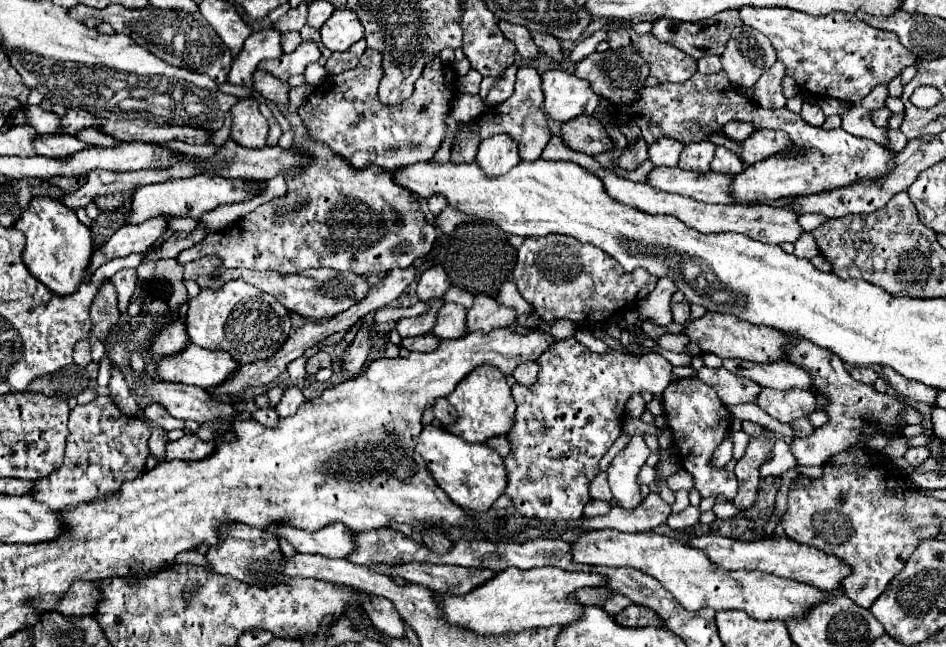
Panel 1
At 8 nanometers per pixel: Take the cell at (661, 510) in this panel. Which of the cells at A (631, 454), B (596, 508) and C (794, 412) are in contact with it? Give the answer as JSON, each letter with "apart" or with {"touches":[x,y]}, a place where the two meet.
{"A":{"touches":[630,507]},"B":{"touches":[597,515]},"C":"apart"}

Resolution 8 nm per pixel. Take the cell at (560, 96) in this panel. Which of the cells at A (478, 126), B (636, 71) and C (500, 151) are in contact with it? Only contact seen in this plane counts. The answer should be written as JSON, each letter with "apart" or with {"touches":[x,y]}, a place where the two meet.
{"A":{"touches":[543,97]},"B":{"touches":[587,82]},"C":"apart"}

